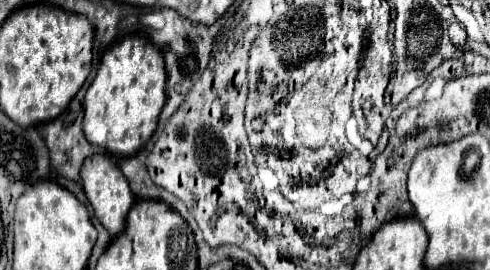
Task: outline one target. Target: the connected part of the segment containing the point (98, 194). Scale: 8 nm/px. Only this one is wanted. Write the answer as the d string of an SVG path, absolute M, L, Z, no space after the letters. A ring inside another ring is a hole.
M97 154L97 156L91 156L89 160L85 160L83 168L81 168L81 178L83 178L83 188L85 188L85 194L95 210L95 216L99 218L99 222L107 228L107 232L111 236L119 236L123 230L125 230L125 220L127 220L127 214L135 202L135 196L129 188L129 182L127 178L123 176L123 172L119 170L119 166L103 156L103 154Z

